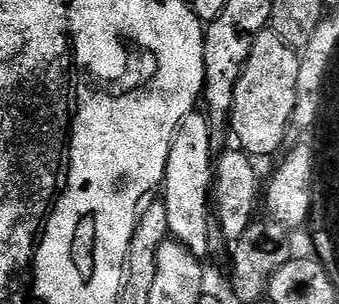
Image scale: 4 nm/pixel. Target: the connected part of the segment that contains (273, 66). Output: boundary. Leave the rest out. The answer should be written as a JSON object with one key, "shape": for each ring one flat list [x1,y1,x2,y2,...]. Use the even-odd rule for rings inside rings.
{"shape":[[268,29,256,35,251,43,251,53,233,97,229,131,235,134,240,148,252,157,275,155,284,150,283,142,291,127,291,118,299,96,300,52,290,47,280,35]]}

